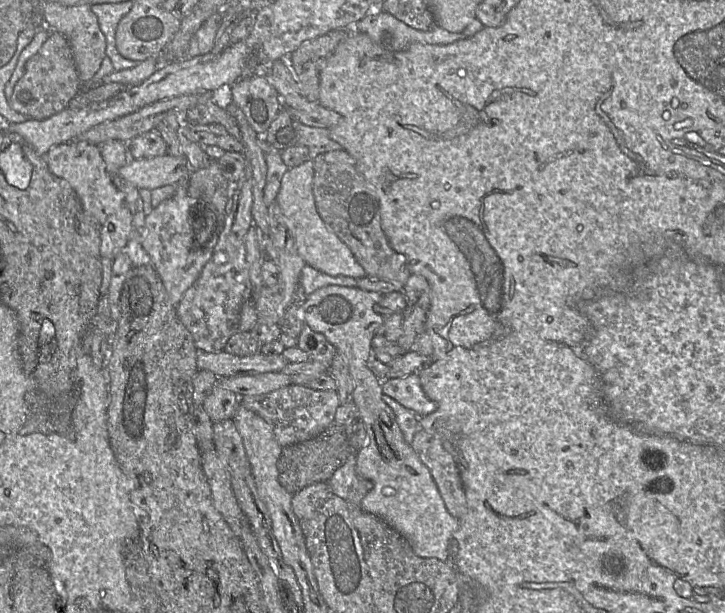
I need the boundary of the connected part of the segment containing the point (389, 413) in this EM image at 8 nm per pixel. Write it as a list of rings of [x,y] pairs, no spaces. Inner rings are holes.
[[[329,285],[307,296],[299,308],[299,315],[304,323],[313,331],[322,333],[337,349],[346,360],[354,382],[354,403],[368,434],[367,444],[356,452],[356,475],[373,483],[373,488],[361,501],[362,510],[398,531],[419,557],[448,562],[450,540],[460,522],[447,510],[430,470],[405,441],[393,410],[383,400],[382,382],[368,367],[368,361],[373,357],[372,339],[386,319],[374,310],[383,295]]]

